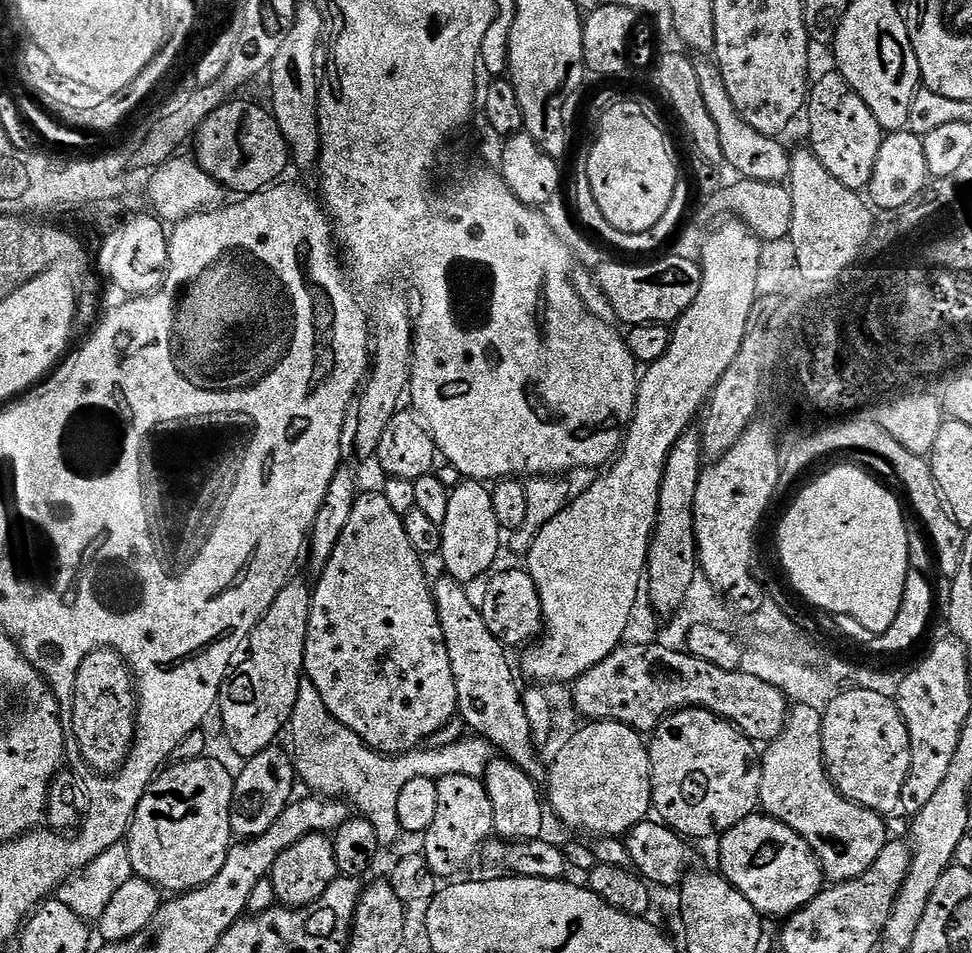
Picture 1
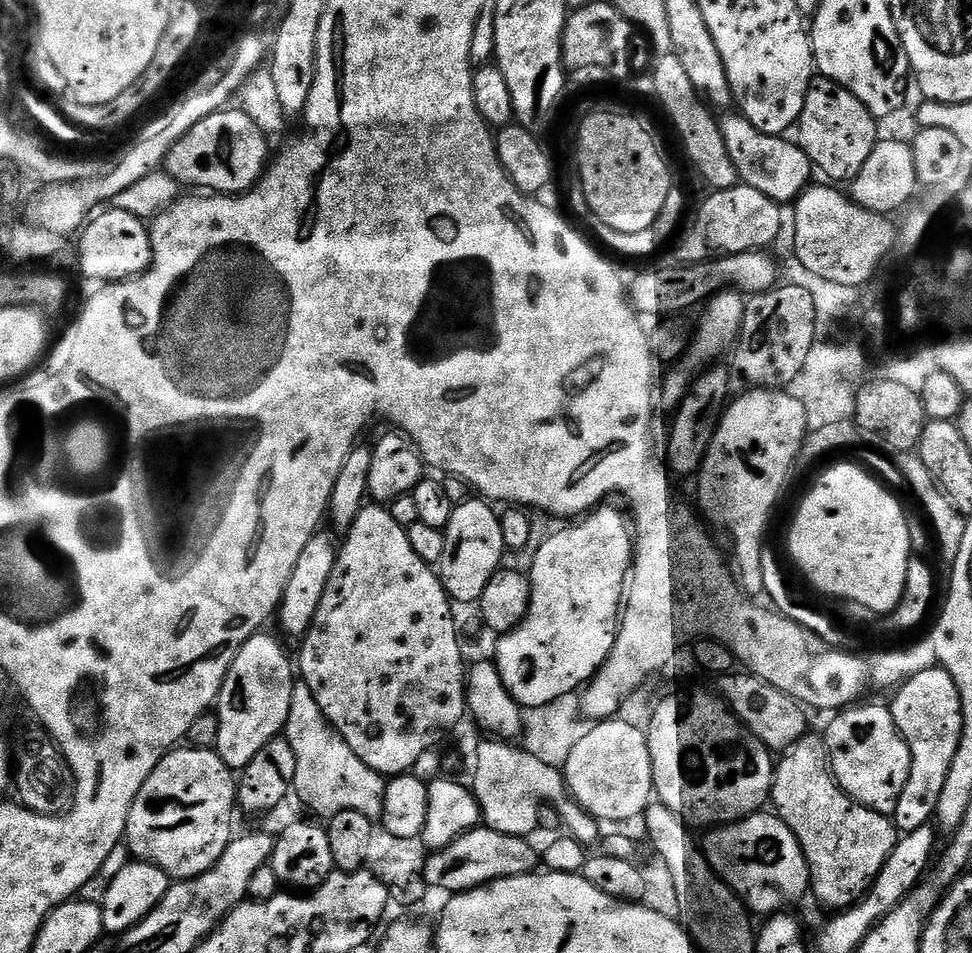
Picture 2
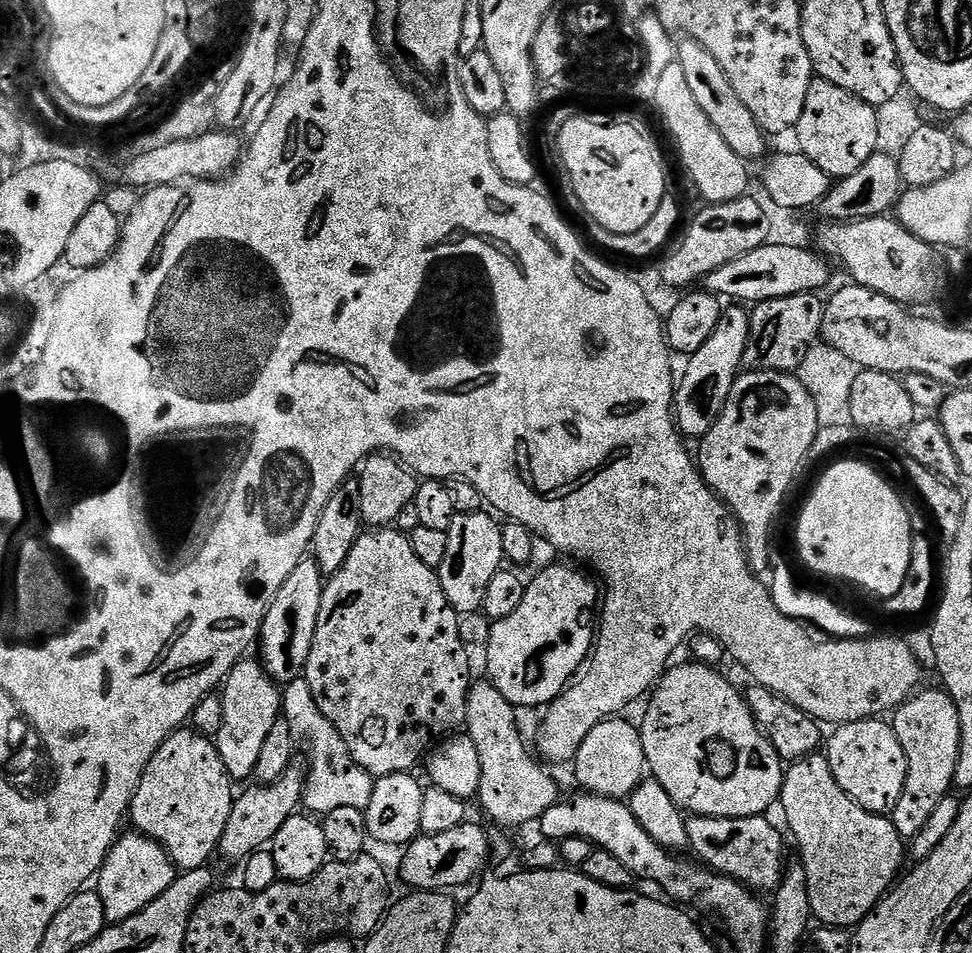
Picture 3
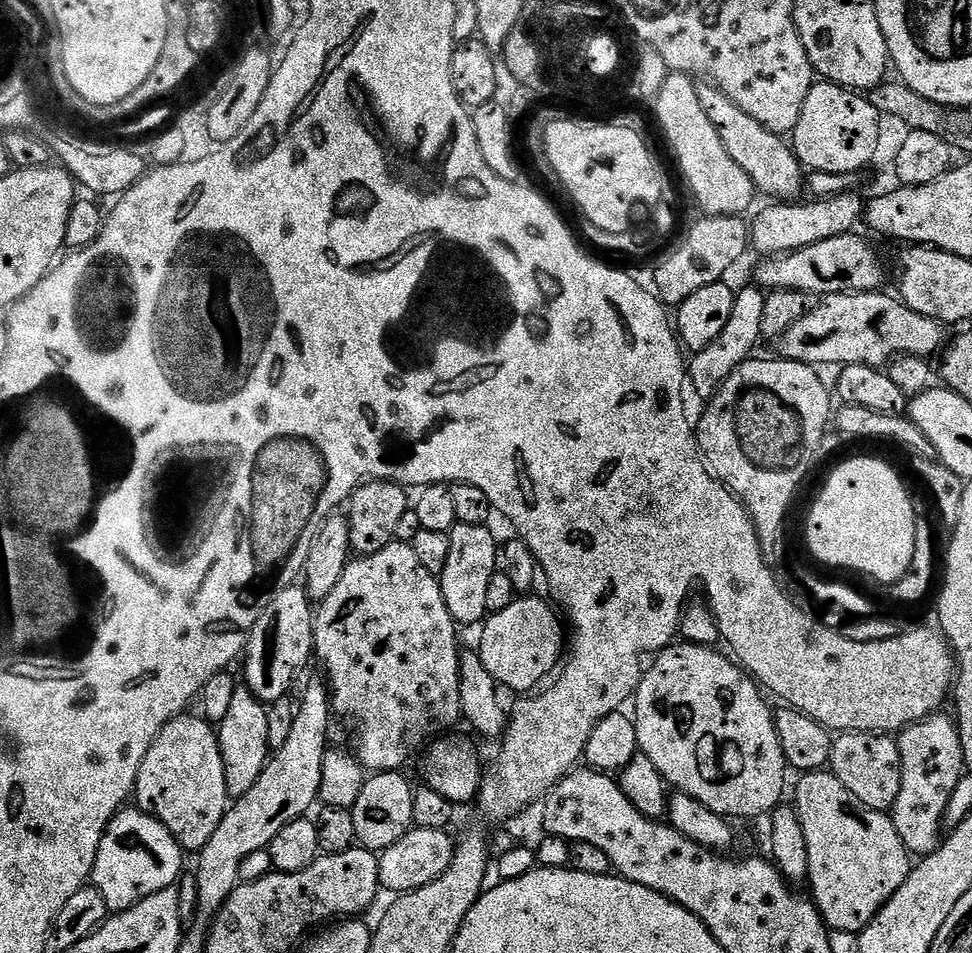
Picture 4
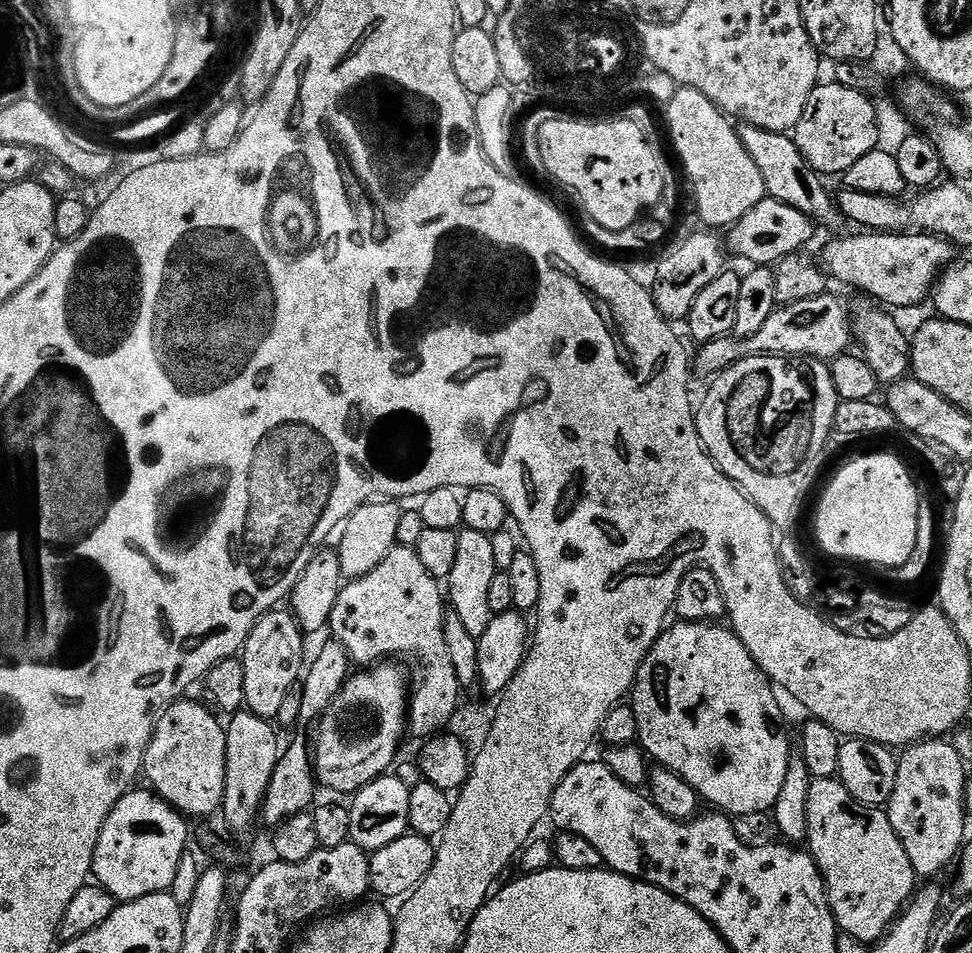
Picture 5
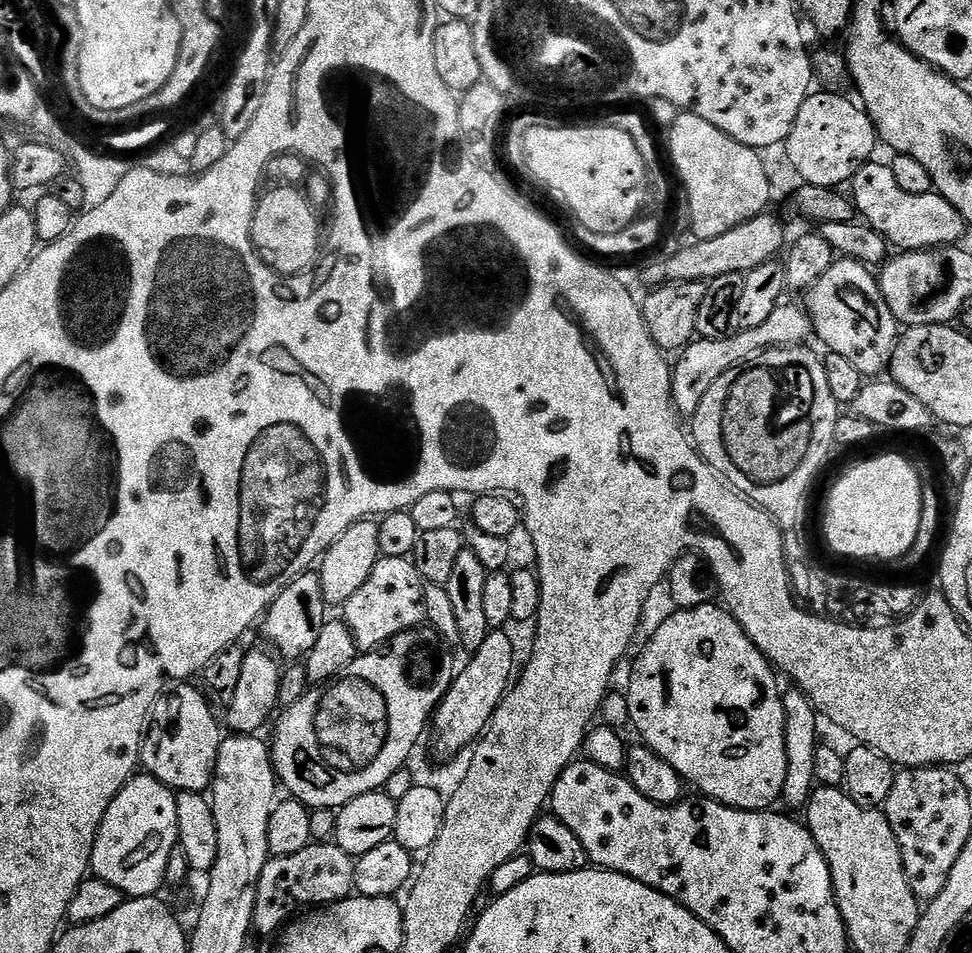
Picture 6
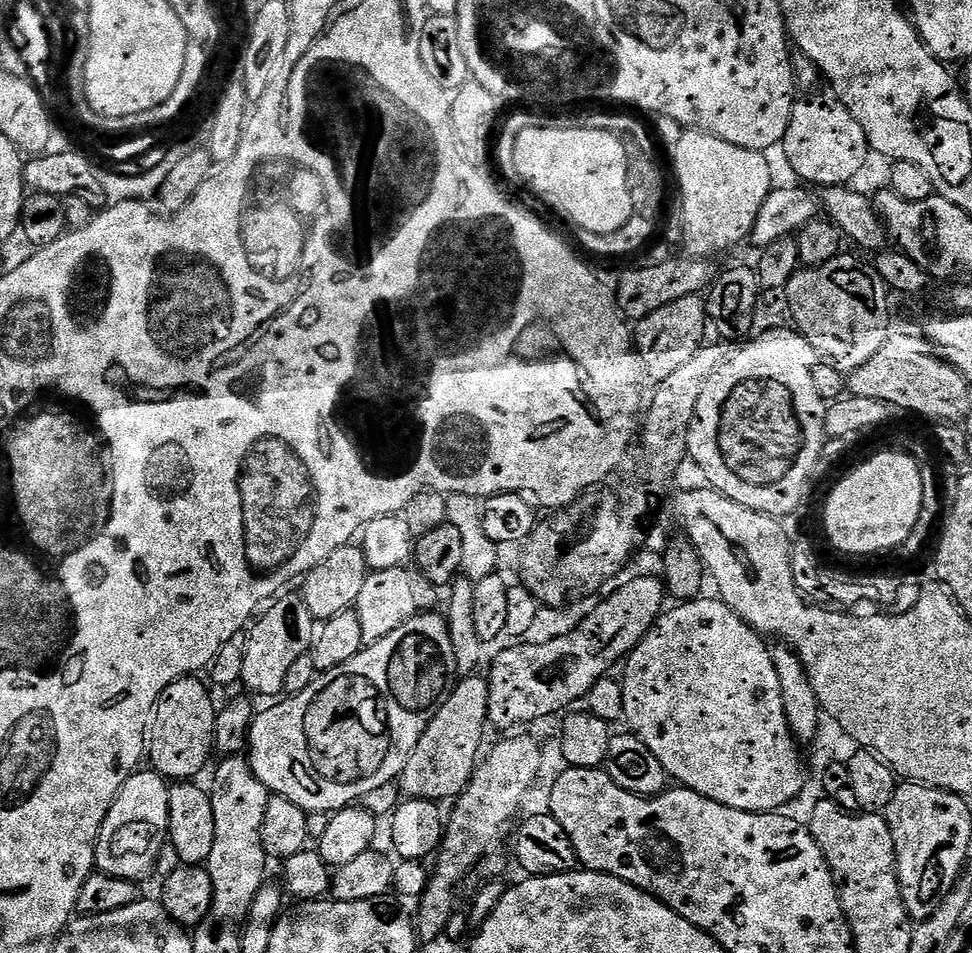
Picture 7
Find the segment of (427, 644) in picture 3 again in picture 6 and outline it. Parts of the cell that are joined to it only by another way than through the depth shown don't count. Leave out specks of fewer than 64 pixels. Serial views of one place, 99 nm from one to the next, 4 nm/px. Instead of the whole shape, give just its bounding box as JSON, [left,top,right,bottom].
[342,556,425,649]

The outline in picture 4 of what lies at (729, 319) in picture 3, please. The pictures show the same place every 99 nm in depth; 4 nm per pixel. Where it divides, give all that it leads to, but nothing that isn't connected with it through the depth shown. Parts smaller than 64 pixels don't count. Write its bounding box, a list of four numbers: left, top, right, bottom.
[690,287,766,398]

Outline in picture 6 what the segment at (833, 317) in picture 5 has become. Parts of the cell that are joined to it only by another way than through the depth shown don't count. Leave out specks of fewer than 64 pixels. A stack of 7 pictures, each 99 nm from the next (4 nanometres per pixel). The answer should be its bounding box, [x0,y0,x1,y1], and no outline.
[672,303,813,418]

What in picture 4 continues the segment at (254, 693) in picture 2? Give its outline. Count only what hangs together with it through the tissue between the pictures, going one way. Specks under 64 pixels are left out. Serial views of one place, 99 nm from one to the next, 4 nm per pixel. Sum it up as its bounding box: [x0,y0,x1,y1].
[218,686,270,798]

